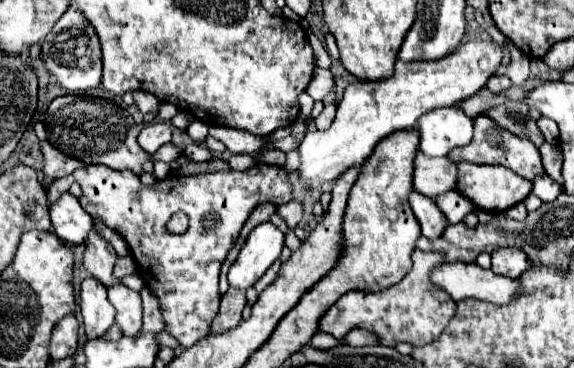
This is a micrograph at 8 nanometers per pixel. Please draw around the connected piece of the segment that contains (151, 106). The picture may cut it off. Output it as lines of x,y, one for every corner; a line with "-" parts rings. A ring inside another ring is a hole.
142,90
134,92
134,100
136,100
136,106
140,108
142,114
158,114
158,108
162,102
158,102
158,98
154,98
154,94
146,94

